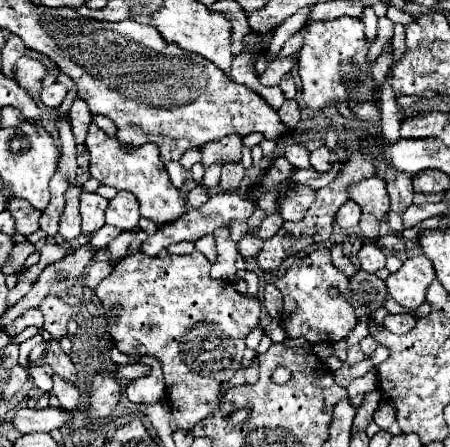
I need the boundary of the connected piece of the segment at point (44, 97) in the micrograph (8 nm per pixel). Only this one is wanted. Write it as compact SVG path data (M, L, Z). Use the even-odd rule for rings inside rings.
M52 84L40 92L40 102L48 108L58 108L66 96L66 88L62 84Z

